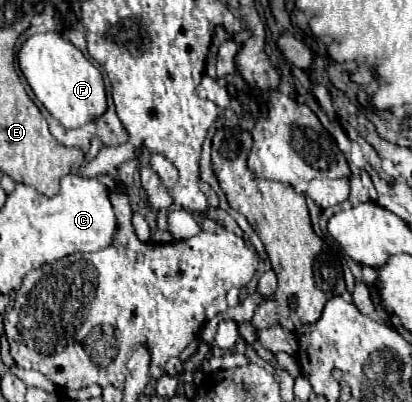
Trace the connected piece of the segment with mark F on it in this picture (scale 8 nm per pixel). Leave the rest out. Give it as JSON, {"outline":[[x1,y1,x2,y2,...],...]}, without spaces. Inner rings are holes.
{"outline":[[55,31,31,35,19,49,19,69,43,107,67,129,93,121,107,109,101,71,65,37]]}

